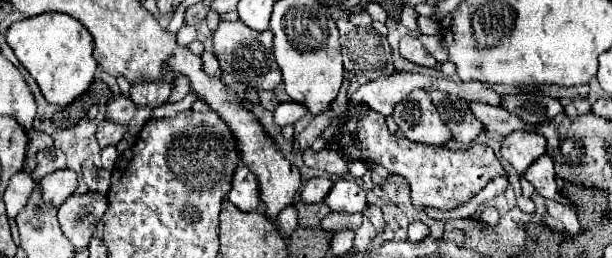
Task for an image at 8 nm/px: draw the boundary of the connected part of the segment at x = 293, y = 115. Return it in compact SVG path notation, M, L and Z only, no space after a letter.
M284 102L284 104L278 104L278 108L274 110L274 120L278 126L286 126L286 124L296 124L306 114L308 114L306 106L298 102Z

